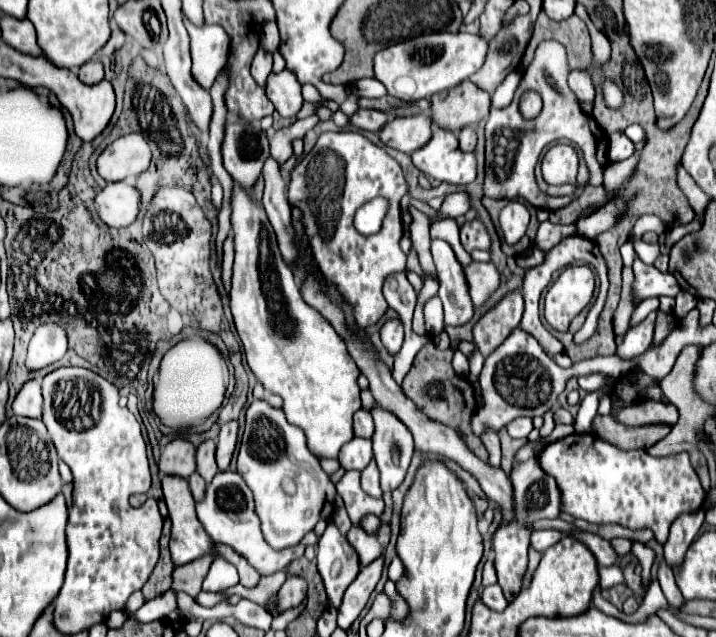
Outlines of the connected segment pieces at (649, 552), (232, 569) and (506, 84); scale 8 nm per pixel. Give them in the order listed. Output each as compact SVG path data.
M634 542L634 554L638 556L640 560L640 566L642 566L642 578L648 580L650 578L650 566L656 558L656 552L652 548L648 548L646 544L640 544L640 542Z
M216 558L216 564L210 566L210 572L208 572L206 580L204 580L202 590L220 592L220 590L226 590L226 588L238 583L239 576L236 566L232 566L230 562L226 562L222 558Z
M512 72L512 74L508 74L508 78L506 78L506 80L496 88L496 92L492 94L492 106L494 106L494 108L504 108L504 106L508 106L508 104L512 102L512 98L514 98L514 92L516 92L520 80L522 80L522 72Z

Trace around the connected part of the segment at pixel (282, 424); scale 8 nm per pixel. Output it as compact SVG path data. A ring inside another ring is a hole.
M254 400L246 410L246 428L238 452L238 474L254 494L256 516L262 524L262 534L272 548L298 546L316 522L330 520L334 510L324 510L328 490L334 490L330 476L322 470L320 460L308 450L304 432L292 426L284 410L272 408L264 400Z

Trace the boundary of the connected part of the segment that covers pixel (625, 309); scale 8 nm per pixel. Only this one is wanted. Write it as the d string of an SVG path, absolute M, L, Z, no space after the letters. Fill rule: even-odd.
M624 266L624 270L622 270L622 298L620 298L620 304L614 312L614 334L616 336L624 336L630 328L630 320L632 320L632 314L636 308L632 284L634 284L634 272L630 266Z

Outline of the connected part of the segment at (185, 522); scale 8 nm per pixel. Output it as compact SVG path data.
M162 476L162 490L172 520L172 538L169 551L174 564L184 564L200 558L210 550L212 540L204 534L200 522L196 522L194 498L188 488L188 480L180 476Z

